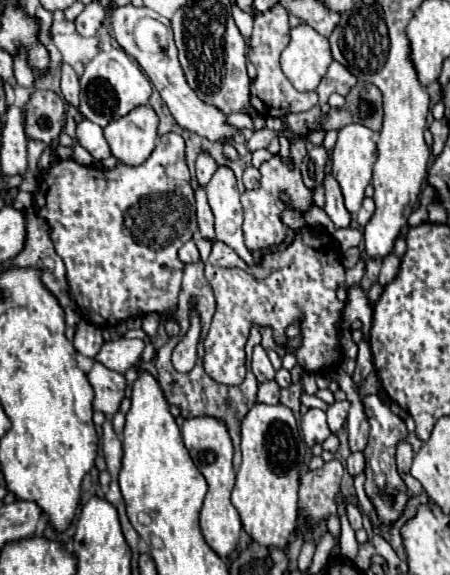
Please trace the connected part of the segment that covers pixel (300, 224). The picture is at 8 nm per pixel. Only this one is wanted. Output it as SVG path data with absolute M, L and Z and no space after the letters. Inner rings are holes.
M292 210L282 212L282 221L294 232L298 232L307 226L303 216Z

